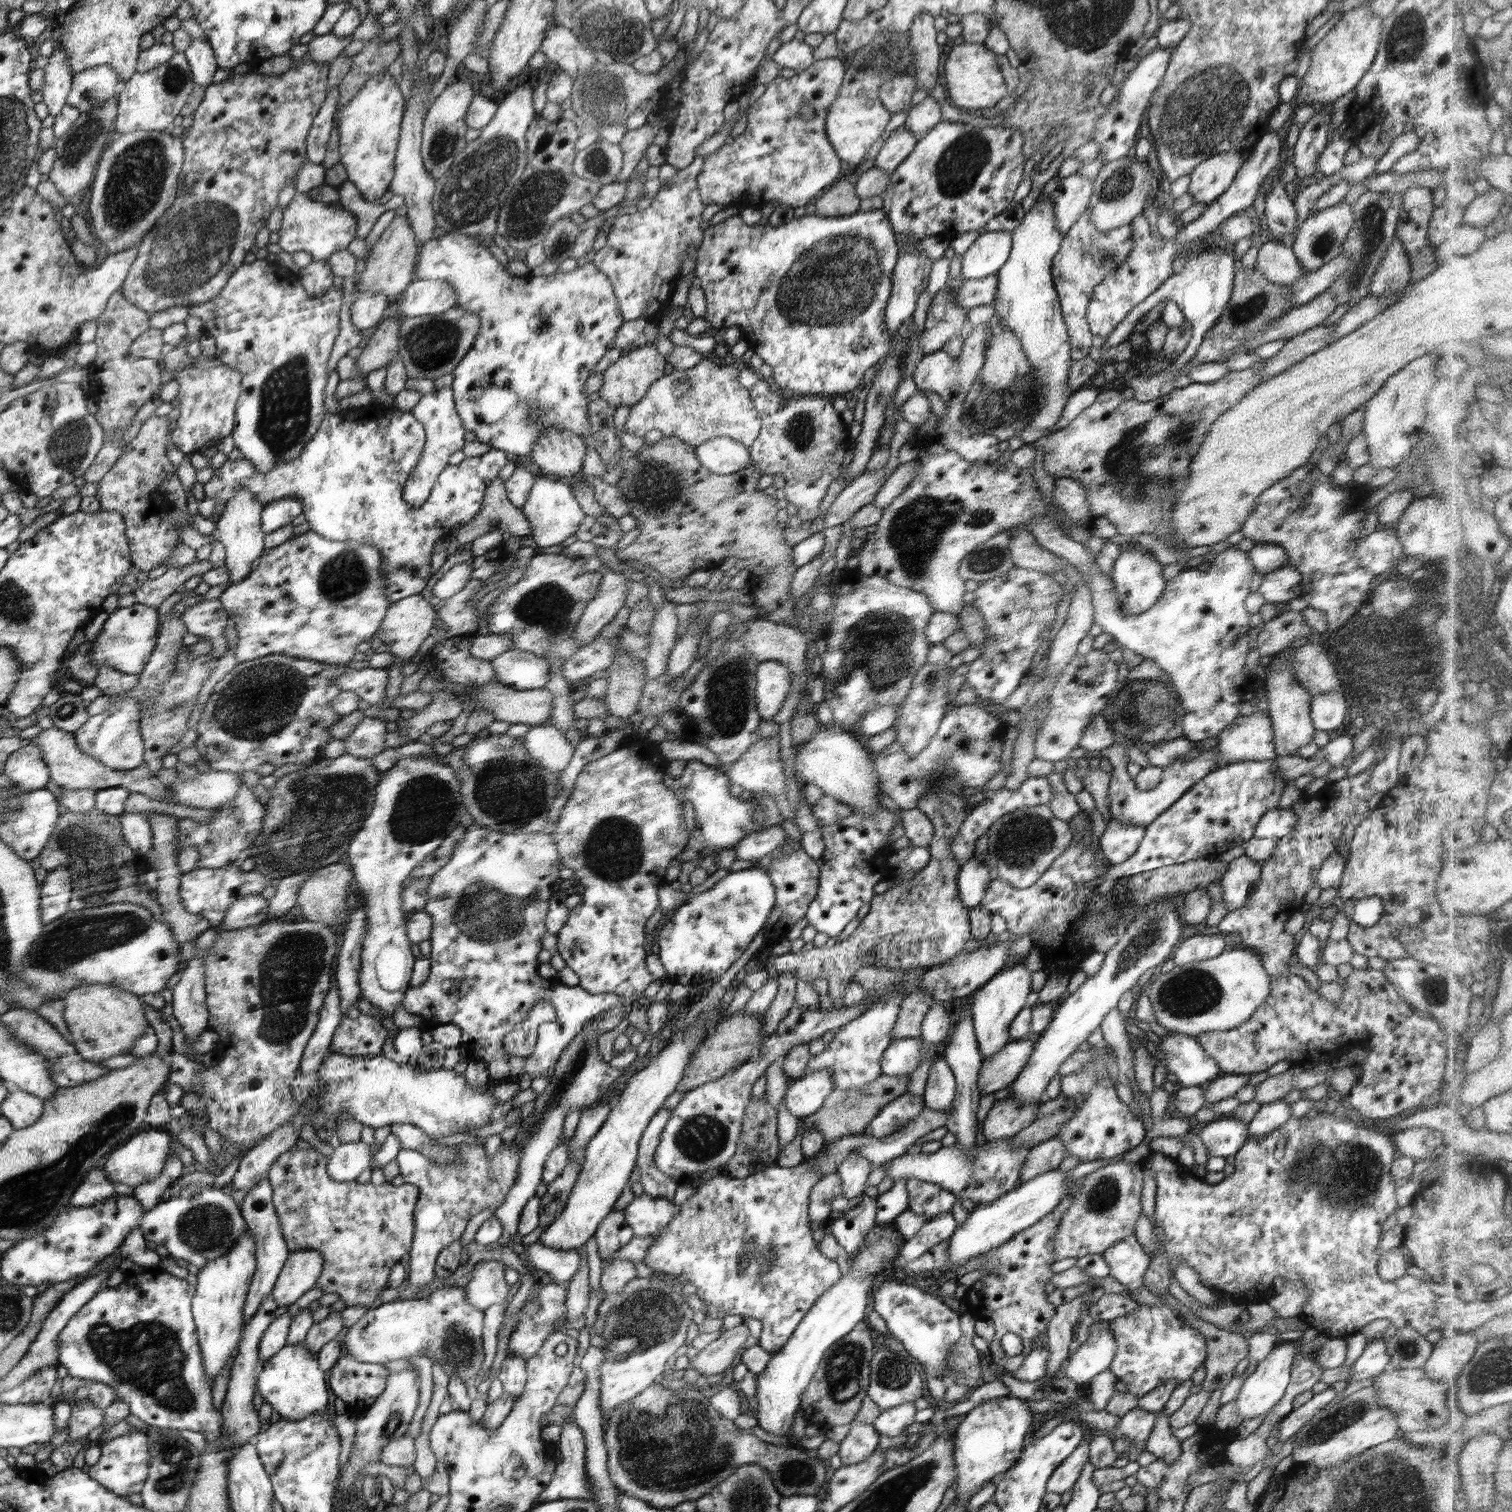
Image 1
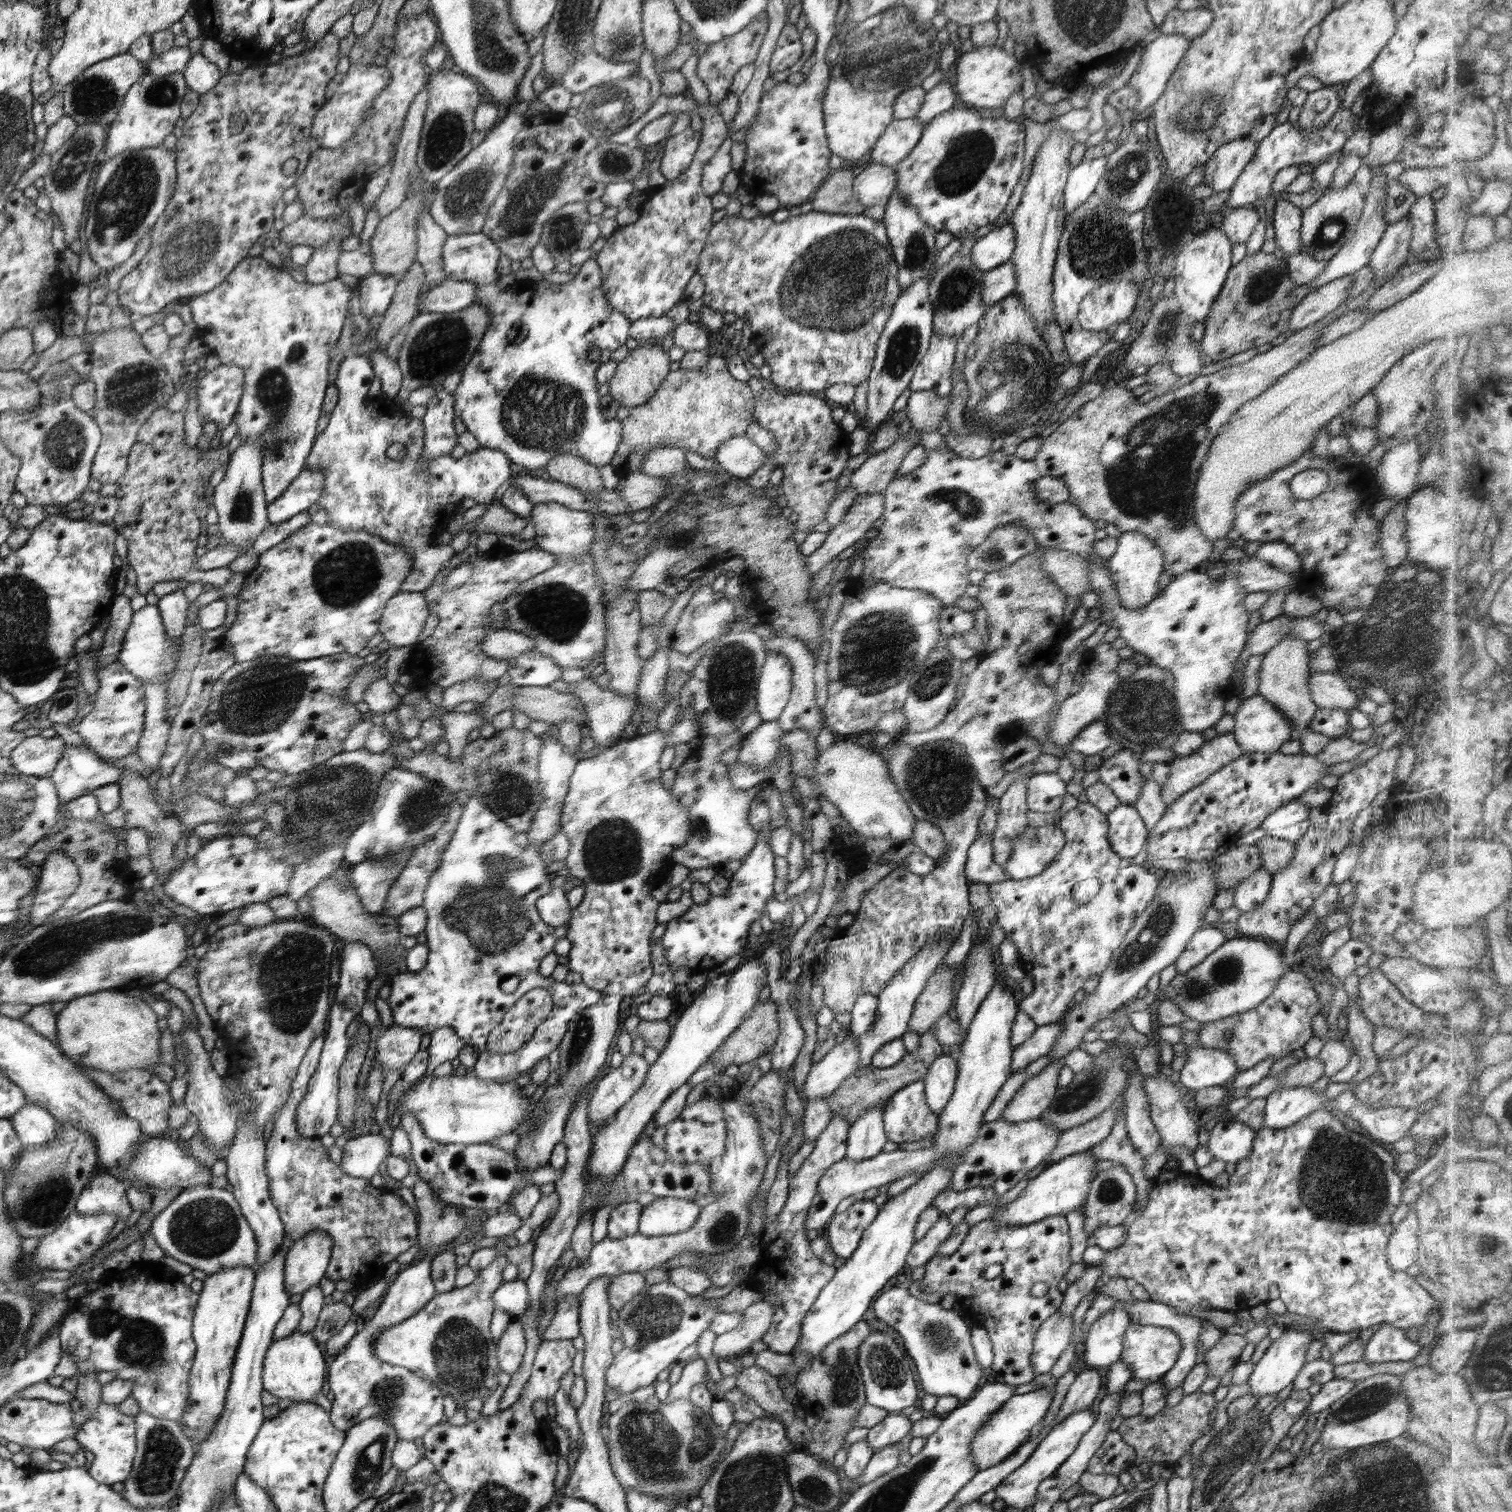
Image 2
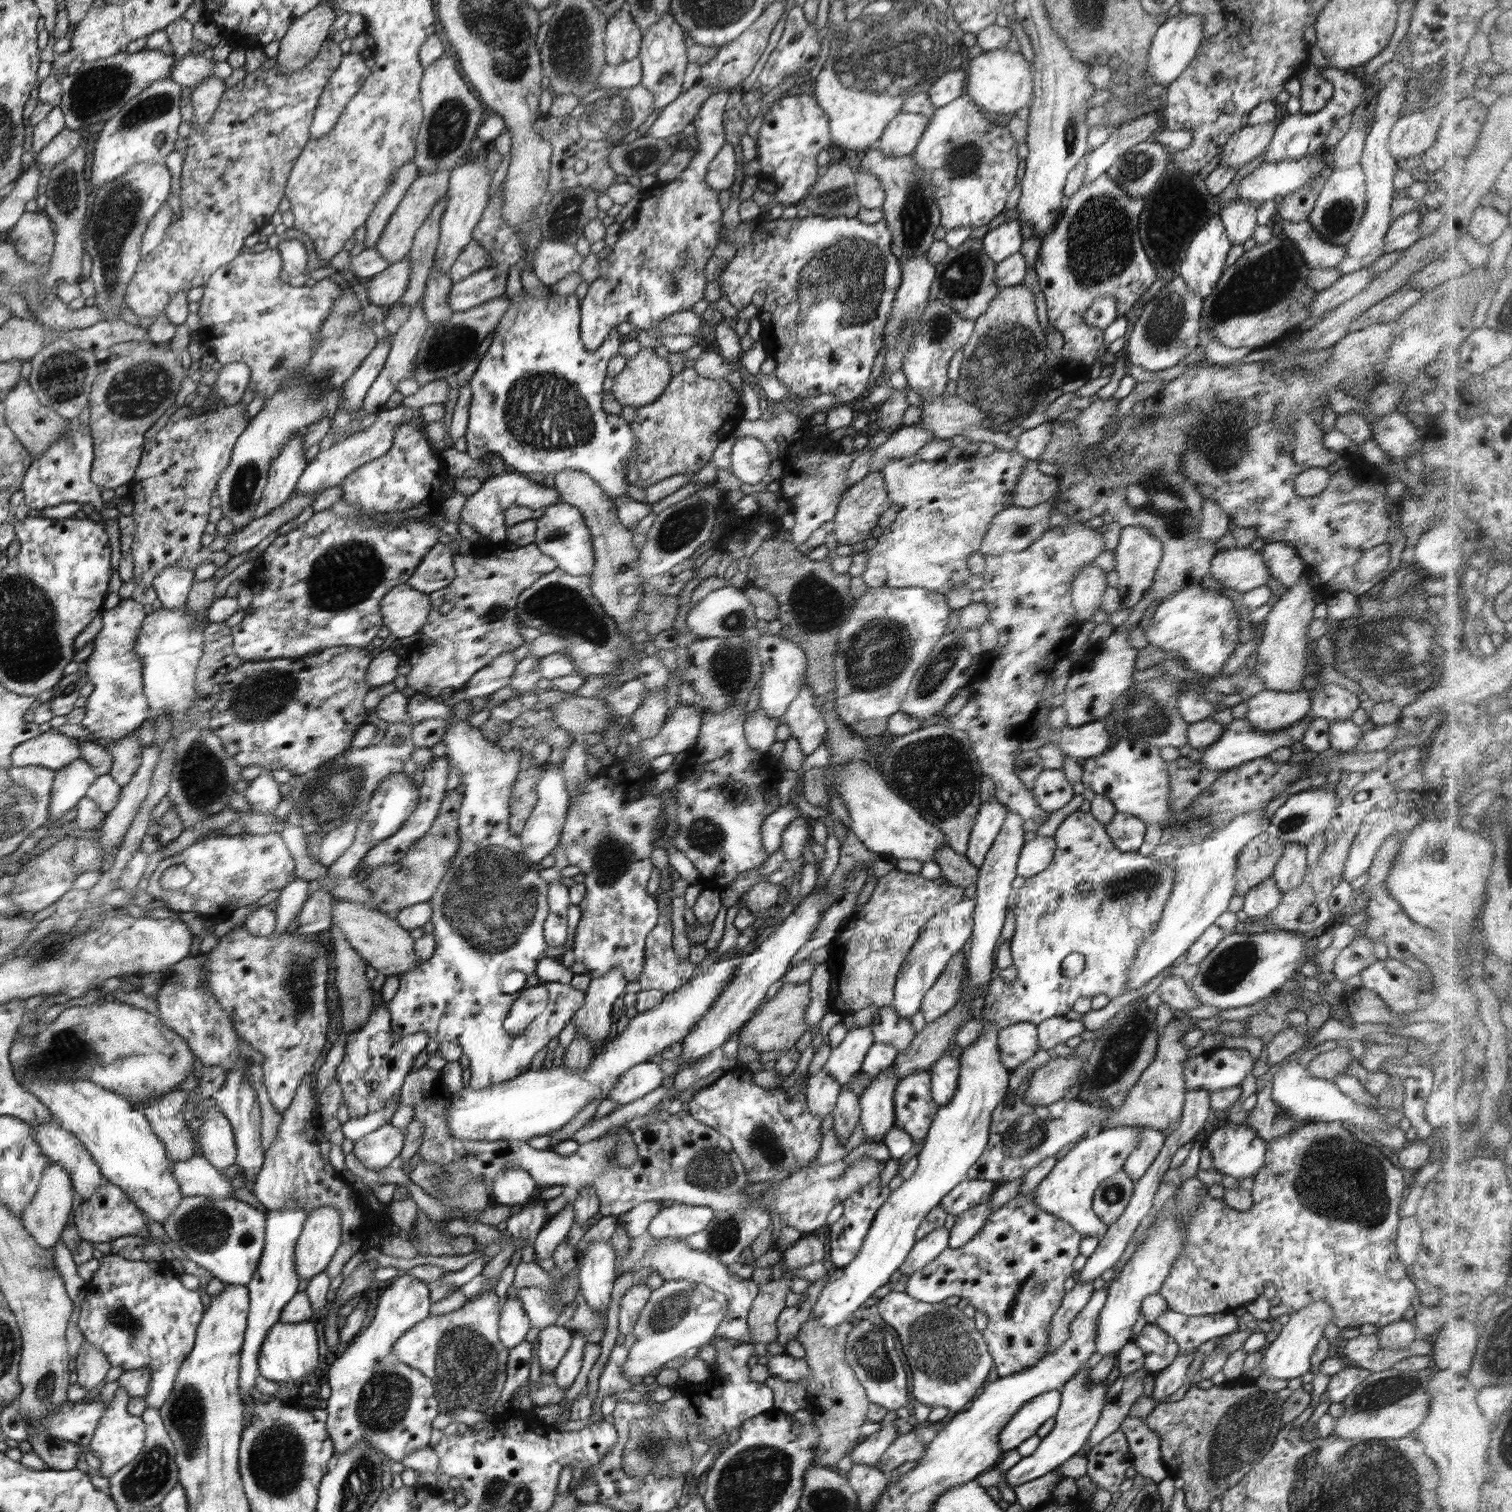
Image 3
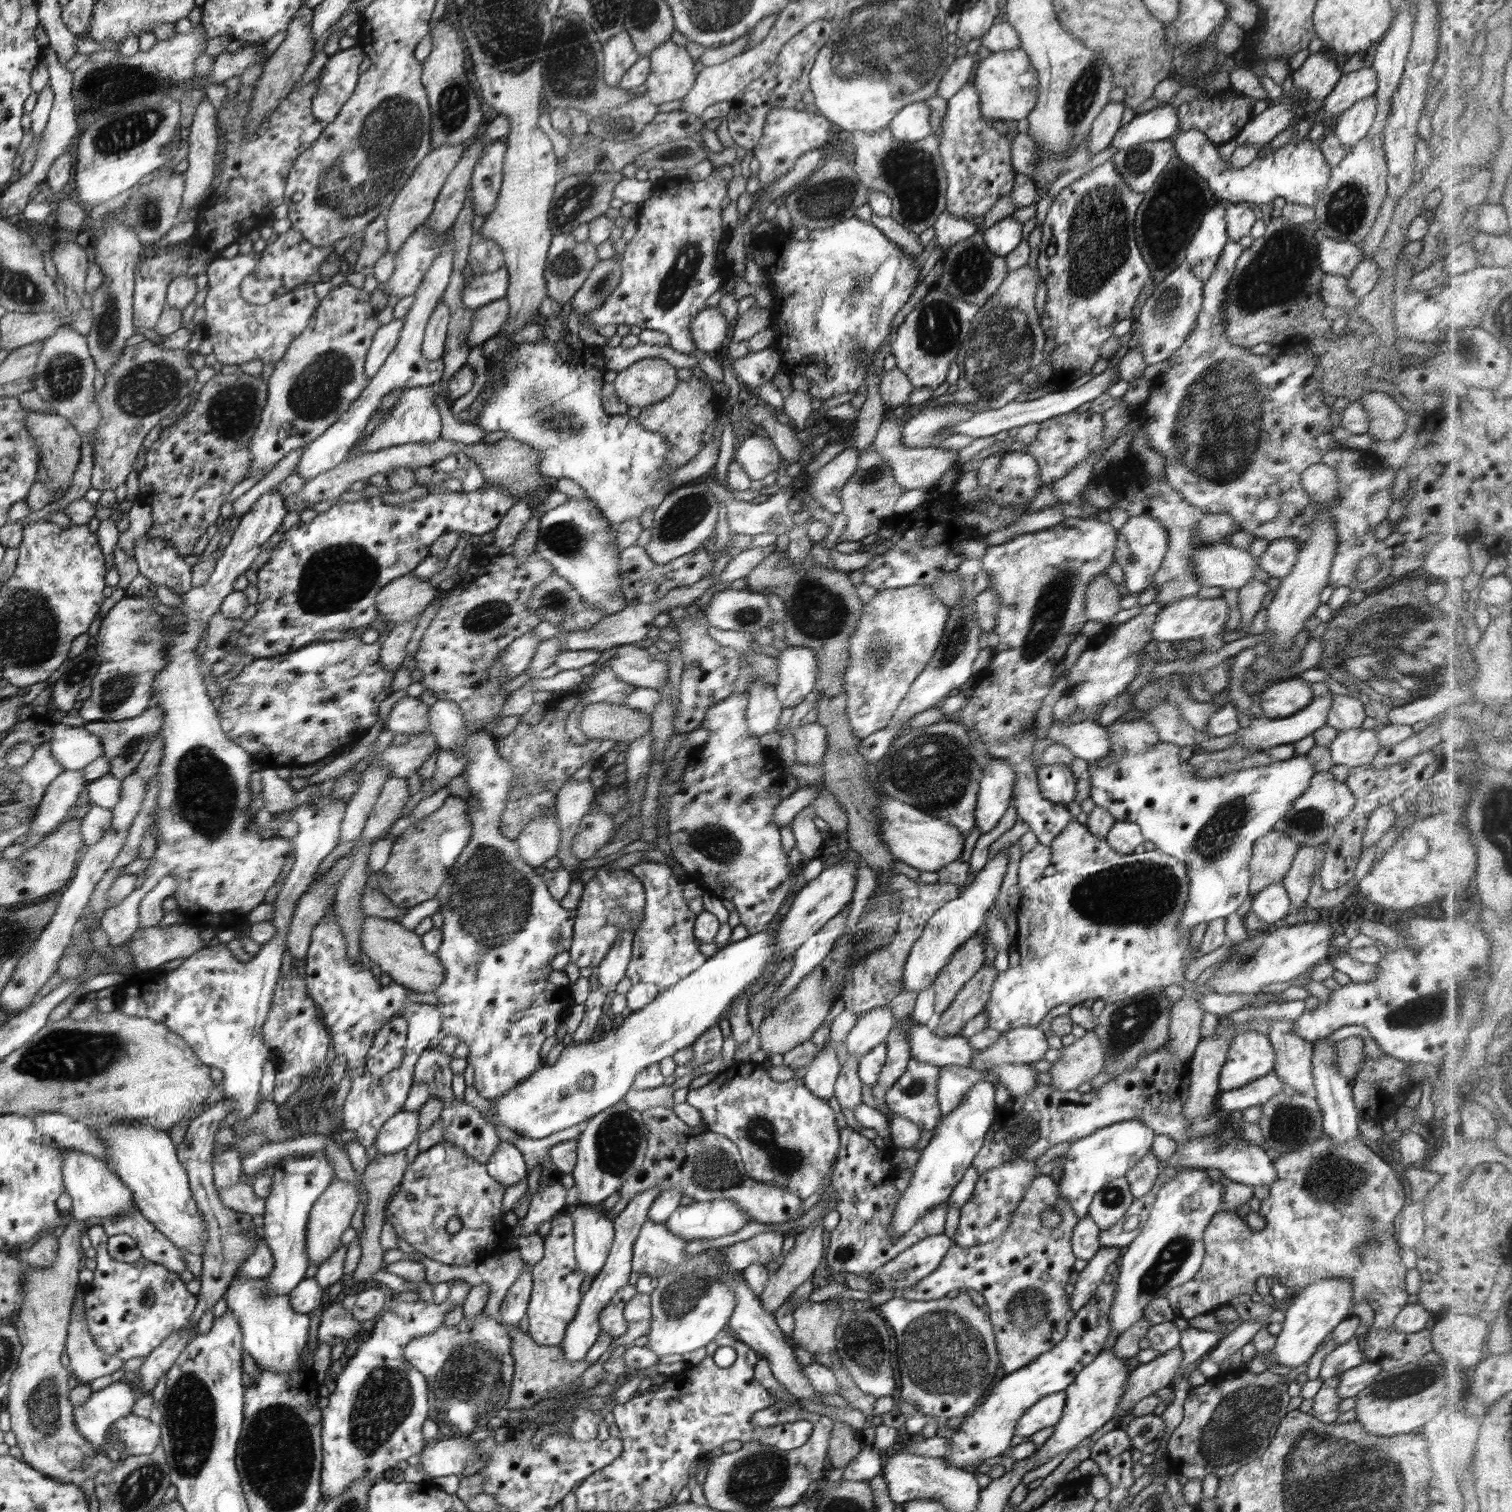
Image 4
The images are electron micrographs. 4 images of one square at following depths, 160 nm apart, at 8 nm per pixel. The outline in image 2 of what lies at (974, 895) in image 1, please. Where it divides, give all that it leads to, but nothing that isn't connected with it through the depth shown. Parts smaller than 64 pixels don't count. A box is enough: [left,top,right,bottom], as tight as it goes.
[965,834,1008,885]

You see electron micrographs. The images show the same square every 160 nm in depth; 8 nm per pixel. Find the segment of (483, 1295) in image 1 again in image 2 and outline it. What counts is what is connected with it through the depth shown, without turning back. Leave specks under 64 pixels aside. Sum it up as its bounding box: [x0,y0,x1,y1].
[492,1279,530,1318]

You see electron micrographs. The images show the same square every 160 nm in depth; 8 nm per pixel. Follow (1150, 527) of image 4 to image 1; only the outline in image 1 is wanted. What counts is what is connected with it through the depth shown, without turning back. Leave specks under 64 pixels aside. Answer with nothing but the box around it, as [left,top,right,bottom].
[1112,550,1166,616]

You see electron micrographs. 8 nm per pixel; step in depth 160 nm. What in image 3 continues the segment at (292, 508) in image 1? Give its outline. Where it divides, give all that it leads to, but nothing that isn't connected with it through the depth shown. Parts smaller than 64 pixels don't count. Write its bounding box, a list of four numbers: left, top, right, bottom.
[294,404,428,495]

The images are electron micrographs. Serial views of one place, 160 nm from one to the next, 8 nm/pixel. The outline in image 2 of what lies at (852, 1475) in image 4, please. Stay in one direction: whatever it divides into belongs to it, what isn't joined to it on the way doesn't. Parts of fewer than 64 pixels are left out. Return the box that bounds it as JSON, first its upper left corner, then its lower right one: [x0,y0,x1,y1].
[867,1412,912,1452]

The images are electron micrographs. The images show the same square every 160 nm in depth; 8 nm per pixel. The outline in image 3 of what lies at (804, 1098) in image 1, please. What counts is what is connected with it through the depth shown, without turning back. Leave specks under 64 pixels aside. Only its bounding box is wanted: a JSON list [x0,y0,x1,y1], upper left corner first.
[822,1026,874,1086]

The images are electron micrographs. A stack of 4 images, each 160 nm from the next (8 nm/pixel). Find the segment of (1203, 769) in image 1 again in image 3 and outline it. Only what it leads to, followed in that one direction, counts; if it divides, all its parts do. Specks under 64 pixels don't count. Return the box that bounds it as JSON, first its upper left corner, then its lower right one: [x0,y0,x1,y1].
[1180,713,1315,770]

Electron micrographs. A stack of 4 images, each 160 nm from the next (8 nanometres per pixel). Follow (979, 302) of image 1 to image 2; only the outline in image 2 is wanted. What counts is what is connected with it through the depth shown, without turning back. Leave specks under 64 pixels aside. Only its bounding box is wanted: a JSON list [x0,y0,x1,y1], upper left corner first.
[981,261,1017,308]

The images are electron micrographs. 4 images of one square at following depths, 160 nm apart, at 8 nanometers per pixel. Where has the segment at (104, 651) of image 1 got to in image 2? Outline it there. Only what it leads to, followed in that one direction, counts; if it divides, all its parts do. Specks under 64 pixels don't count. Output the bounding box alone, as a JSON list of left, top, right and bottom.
[118,605,179,685]

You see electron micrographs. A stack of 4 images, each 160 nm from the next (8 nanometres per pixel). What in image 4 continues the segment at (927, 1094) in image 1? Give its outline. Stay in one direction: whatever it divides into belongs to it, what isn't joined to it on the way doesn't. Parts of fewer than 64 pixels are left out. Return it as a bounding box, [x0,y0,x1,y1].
[936,1067,988,1116]

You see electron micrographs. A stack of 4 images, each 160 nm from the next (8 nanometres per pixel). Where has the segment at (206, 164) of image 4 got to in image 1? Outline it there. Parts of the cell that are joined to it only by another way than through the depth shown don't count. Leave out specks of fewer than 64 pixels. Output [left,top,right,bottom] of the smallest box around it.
[184,39,219,88]

